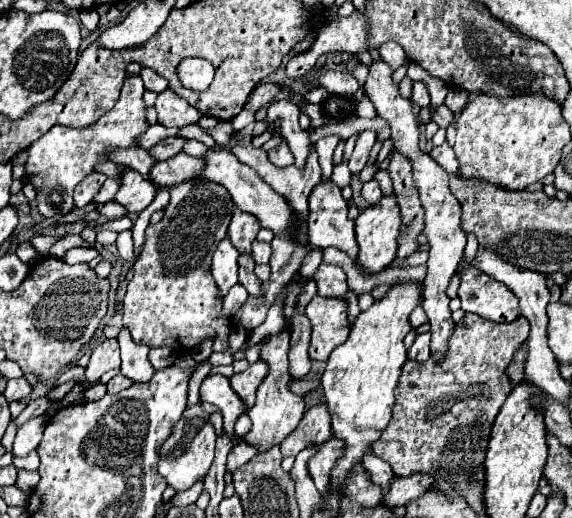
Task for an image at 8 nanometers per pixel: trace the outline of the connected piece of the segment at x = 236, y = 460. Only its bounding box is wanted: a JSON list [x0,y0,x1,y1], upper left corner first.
[227,440,257,470]

